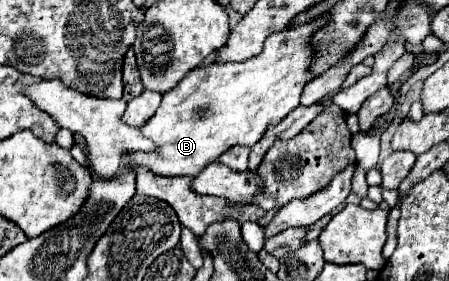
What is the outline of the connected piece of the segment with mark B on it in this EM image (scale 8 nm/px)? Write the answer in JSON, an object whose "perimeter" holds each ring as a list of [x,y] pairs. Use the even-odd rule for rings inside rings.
{"perimeter":[[[320,16],[314,22],[272,34],[266,38],[264,50],[258,56],[248,58],[244,62],[212,64],[212,66],[202,66],[190,72],[172,90],[162,94],[160,108],[144,126],[140,126],[140,134],[150,138],[156,144],[156,150],[154,152],[130,152],[128,168],[136,172],[140,166],[146,166],[156,176],[198,176],[198,172],[202,172],[210,162],[216,162],[220,154],[224,154],[228,148],[256,144],[270,124],[278,124],[290,110],[298,106],[304,84],[312,80],[312,76],[308,74],[310,58],[312,58],[310,34],[316,28],[324,26],[326,22],[328,20]]]}

